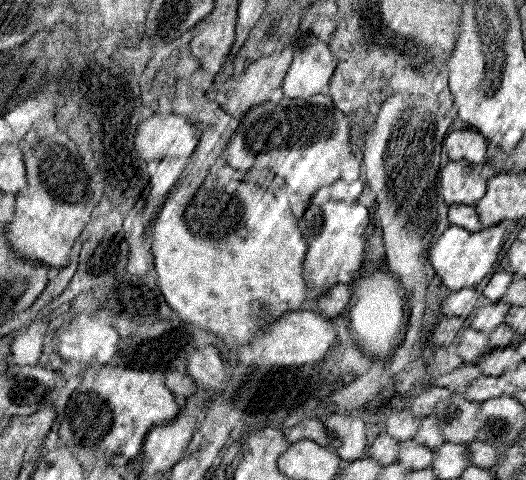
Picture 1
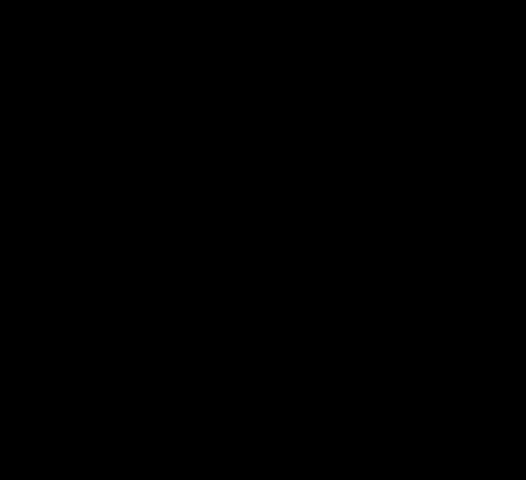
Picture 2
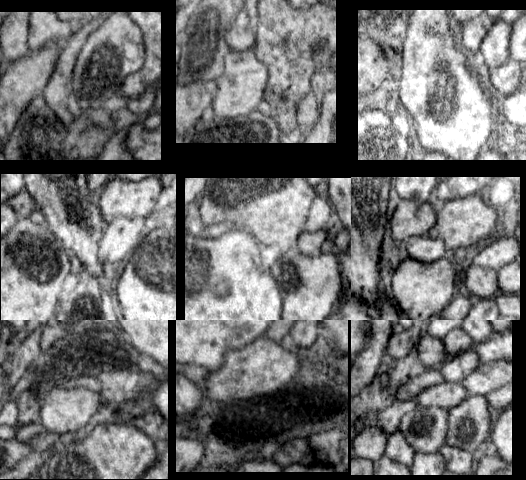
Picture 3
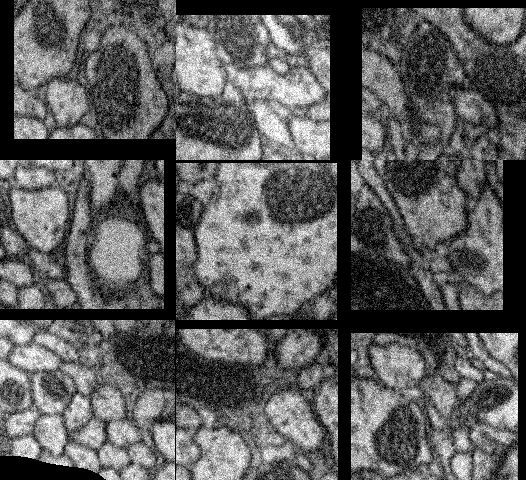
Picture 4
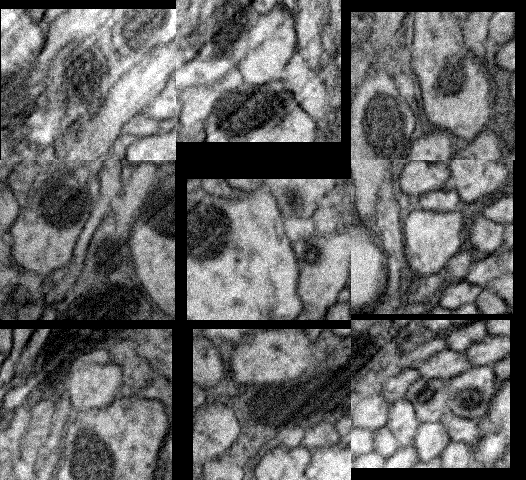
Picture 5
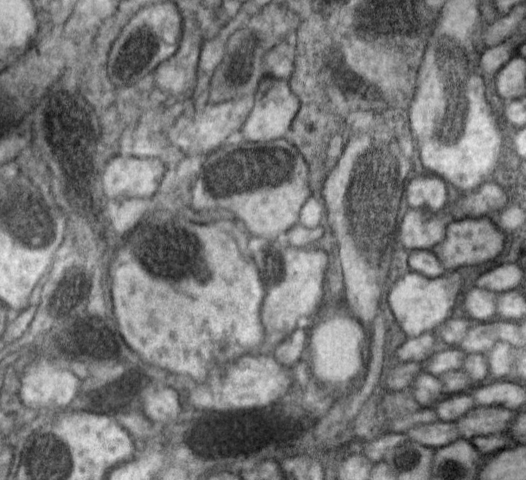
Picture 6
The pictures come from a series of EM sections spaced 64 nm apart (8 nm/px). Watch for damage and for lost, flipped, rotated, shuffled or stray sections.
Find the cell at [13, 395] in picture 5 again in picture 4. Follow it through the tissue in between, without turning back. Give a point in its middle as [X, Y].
[466, 370]

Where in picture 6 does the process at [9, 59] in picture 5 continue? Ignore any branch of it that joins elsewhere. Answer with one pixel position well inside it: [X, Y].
[8, 21]

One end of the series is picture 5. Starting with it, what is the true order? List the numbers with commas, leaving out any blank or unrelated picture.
5, 4, 3, 6, 1

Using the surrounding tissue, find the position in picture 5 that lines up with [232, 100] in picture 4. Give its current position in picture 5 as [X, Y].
[234, 87]

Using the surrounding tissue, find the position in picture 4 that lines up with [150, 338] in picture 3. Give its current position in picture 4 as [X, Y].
[310, 284]

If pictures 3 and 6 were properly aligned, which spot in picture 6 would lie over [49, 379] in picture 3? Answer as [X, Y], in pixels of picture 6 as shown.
[35, 359]

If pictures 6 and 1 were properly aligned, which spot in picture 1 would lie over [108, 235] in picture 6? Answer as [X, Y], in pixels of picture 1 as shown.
[148, 193]

